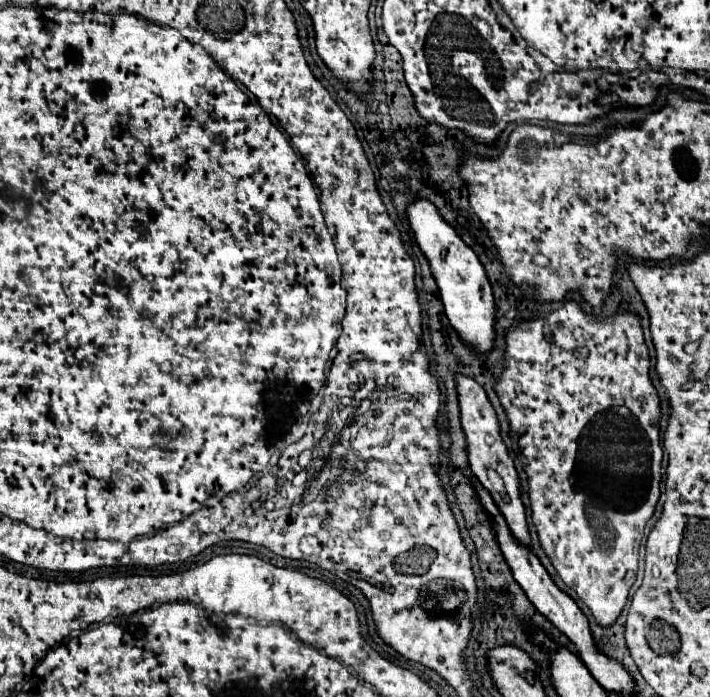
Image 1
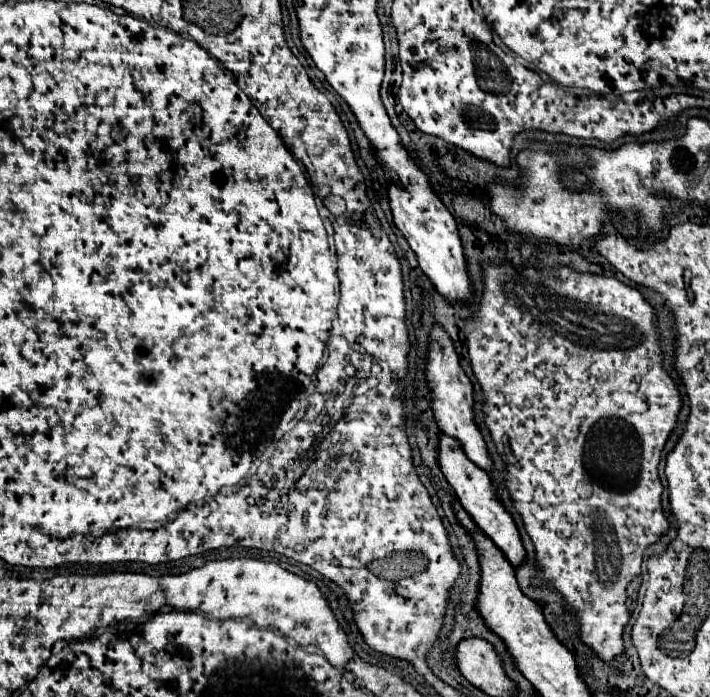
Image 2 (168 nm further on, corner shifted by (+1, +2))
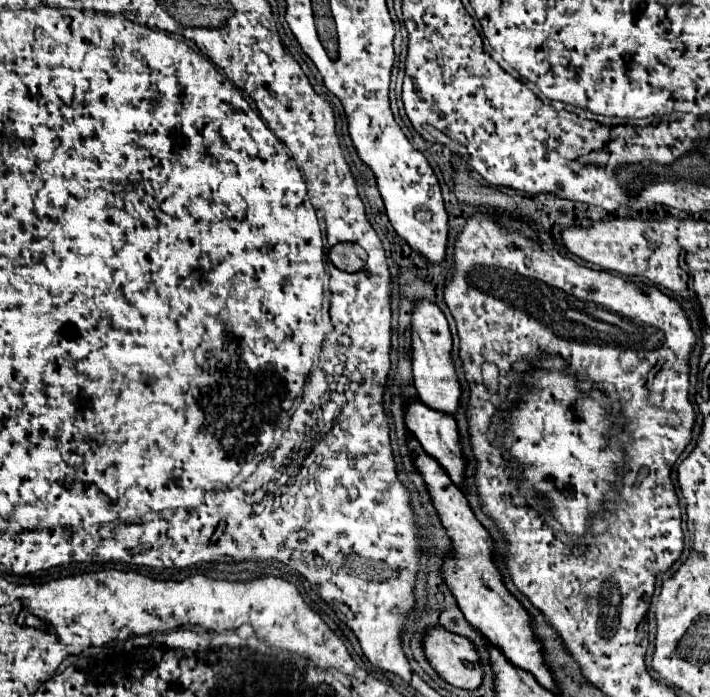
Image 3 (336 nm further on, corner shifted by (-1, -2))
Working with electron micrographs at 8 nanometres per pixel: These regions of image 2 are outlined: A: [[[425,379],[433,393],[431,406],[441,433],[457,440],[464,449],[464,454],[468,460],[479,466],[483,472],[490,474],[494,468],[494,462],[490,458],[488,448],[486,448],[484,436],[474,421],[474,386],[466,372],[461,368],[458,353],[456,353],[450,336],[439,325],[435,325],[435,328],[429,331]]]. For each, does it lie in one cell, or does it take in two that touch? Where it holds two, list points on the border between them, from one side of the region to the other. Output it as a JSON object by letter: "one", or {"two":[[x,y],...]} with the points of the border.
{"A":"one"}

